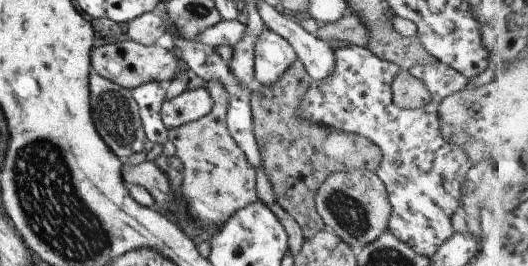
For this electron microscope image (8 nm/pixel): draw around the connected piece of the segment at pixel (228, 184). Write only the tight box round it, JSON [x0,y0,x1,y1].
[168,79,258,228]

